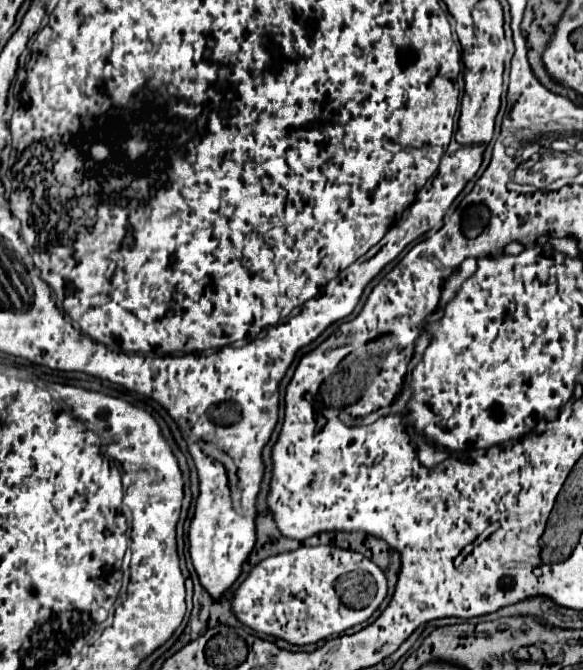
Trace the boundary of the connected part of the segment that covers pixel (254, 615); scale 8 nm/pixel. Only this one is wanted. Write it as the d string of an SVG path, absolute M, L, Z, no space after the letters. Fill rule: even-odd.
M334 545L300 546L291 553L273 555L259 561L249 571L247 579L233 591L231 611L243 625L251 627L257 633L281 637L295 645L307 645L317 643L319 639L337 637L347 629L351 629L353 625L367 621L381 605L385 595L387 595L387 579L383 571L367 557L355 551L339 549Z

